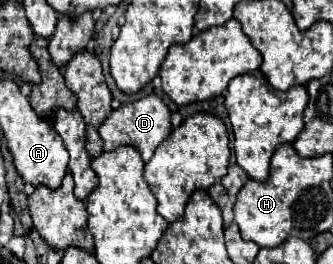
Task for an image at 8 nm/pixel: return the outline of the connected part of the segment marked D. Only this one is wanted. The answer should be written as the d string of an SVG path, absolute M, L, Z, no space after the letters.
M148 94L140 100L122 104L120 108L112 110L110 116L100 126L100 136L104 140L104 150L114 150L124 144L132 144L142 154L144 162L148 162L156 150L156 146L172 132L170 124L170 110L158 94Z

